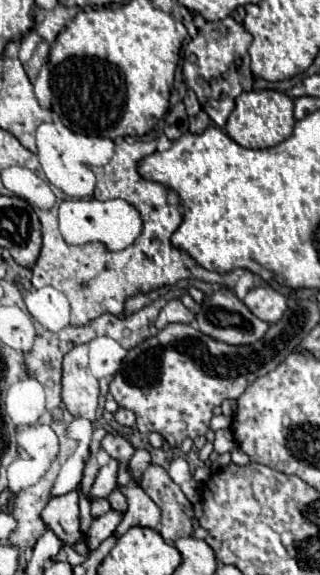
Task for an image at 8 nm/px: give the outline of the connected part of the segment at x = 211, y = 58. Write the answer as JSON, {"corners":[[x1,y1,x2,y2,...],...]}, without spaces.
{"corners":[[225,17,221,21,205,23,205,27,197,33,195,39,189,41,183,53,183,73,185,83,191,87,201,103,201,109,213,119,217,127,225,127,229,113,235,107,235,99,243,91,253,89,253,75,249,69,249,45,251,35,245,31,241,23,233,17]]}

